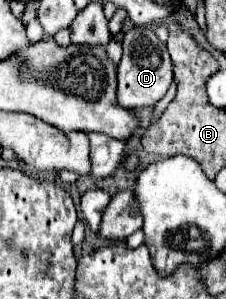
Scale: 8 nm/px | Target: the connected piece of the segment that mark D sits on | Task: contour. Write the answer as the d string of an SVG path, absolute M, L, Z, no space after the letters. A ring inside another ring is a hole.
M153 28L127 30L125 38L123 38L123 58L117 66L117 100L119 100L119 104L123 108L129 108L129 110L153 106L155 102L159 102L167 94L171 82L173 82L173 62L171 62L171 56L169 56L165 44L155 36L155 30Z

